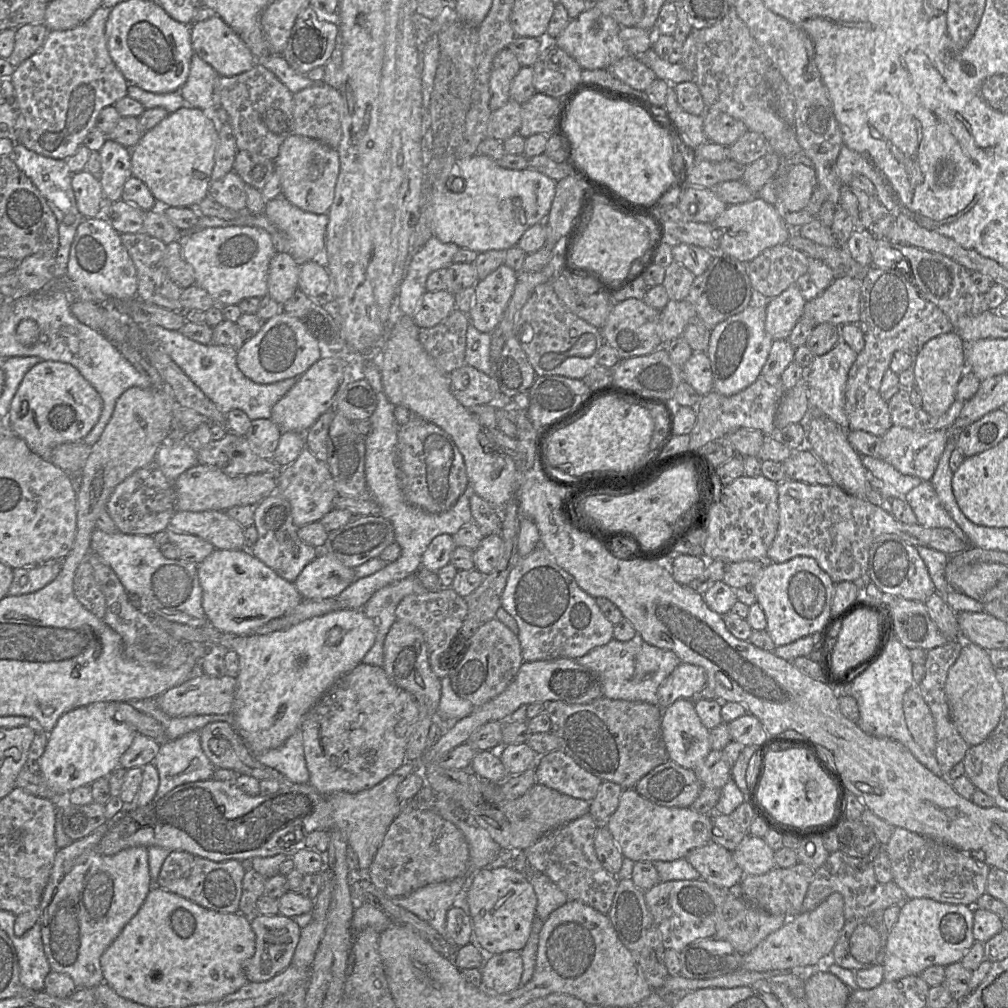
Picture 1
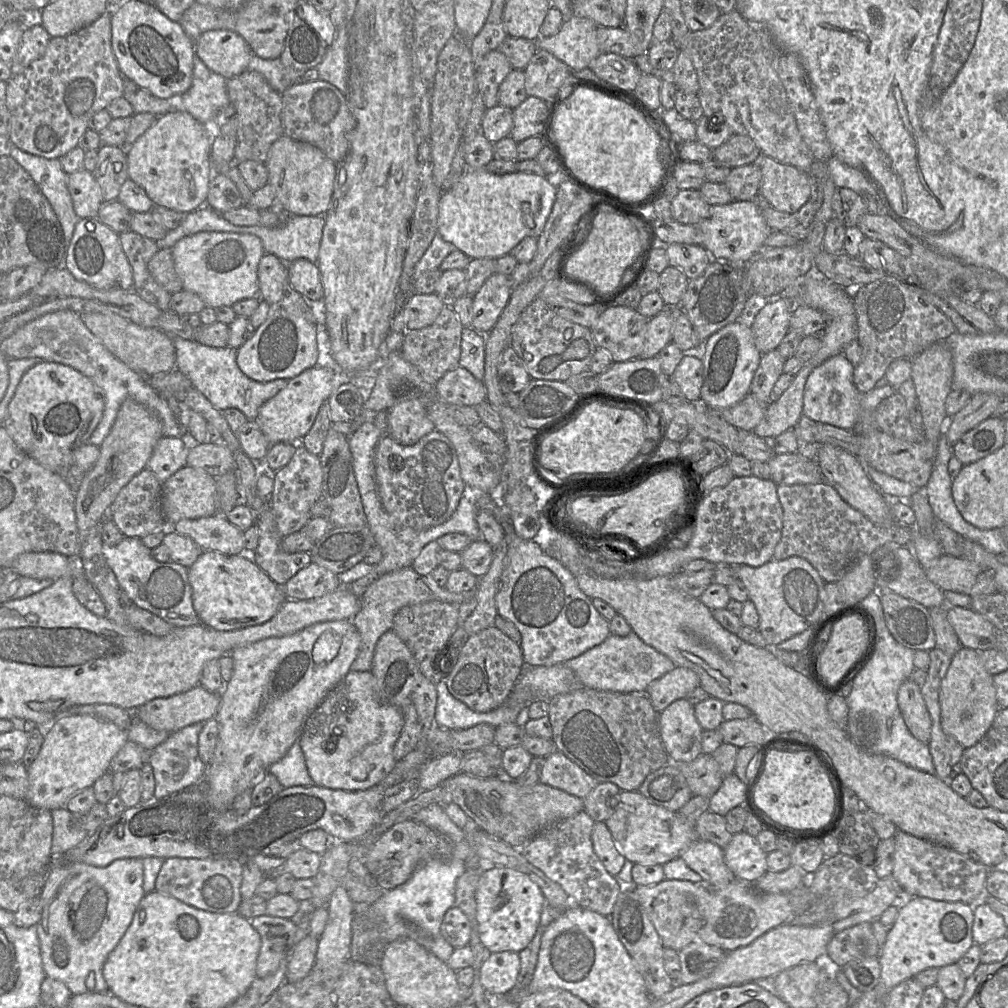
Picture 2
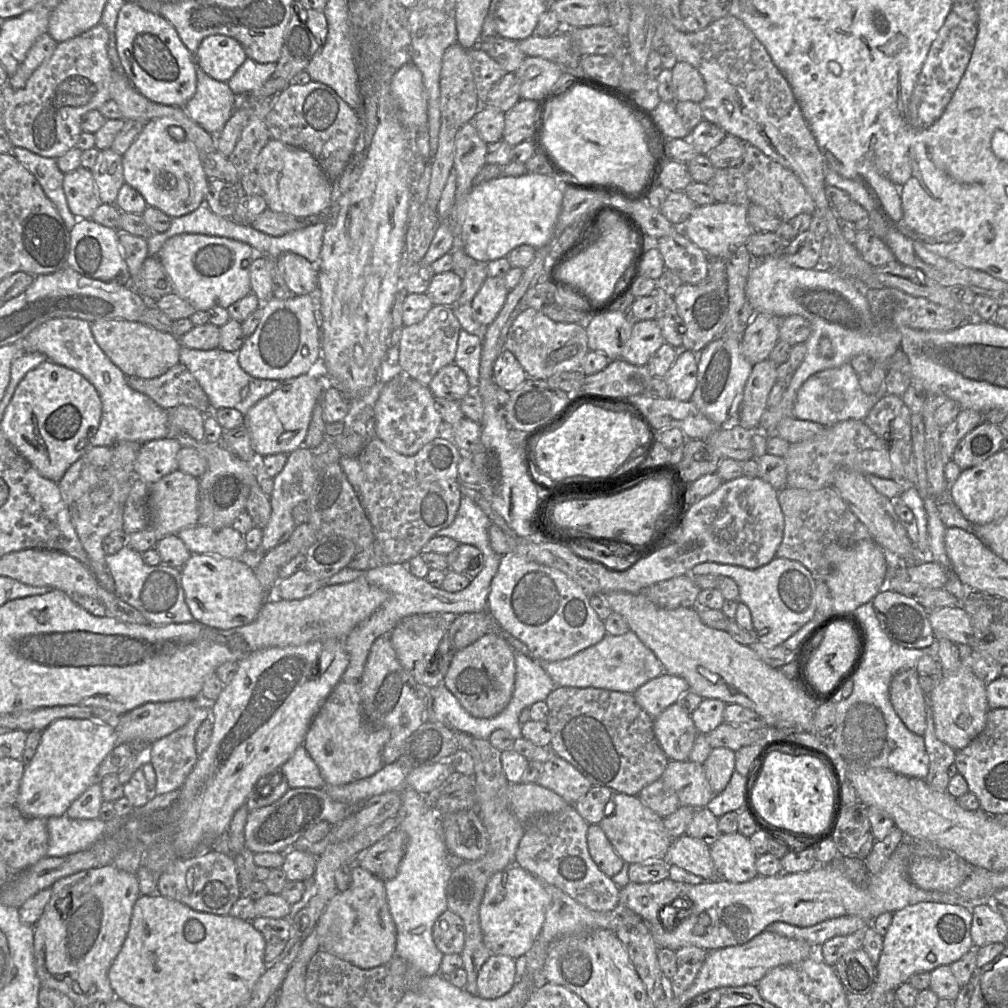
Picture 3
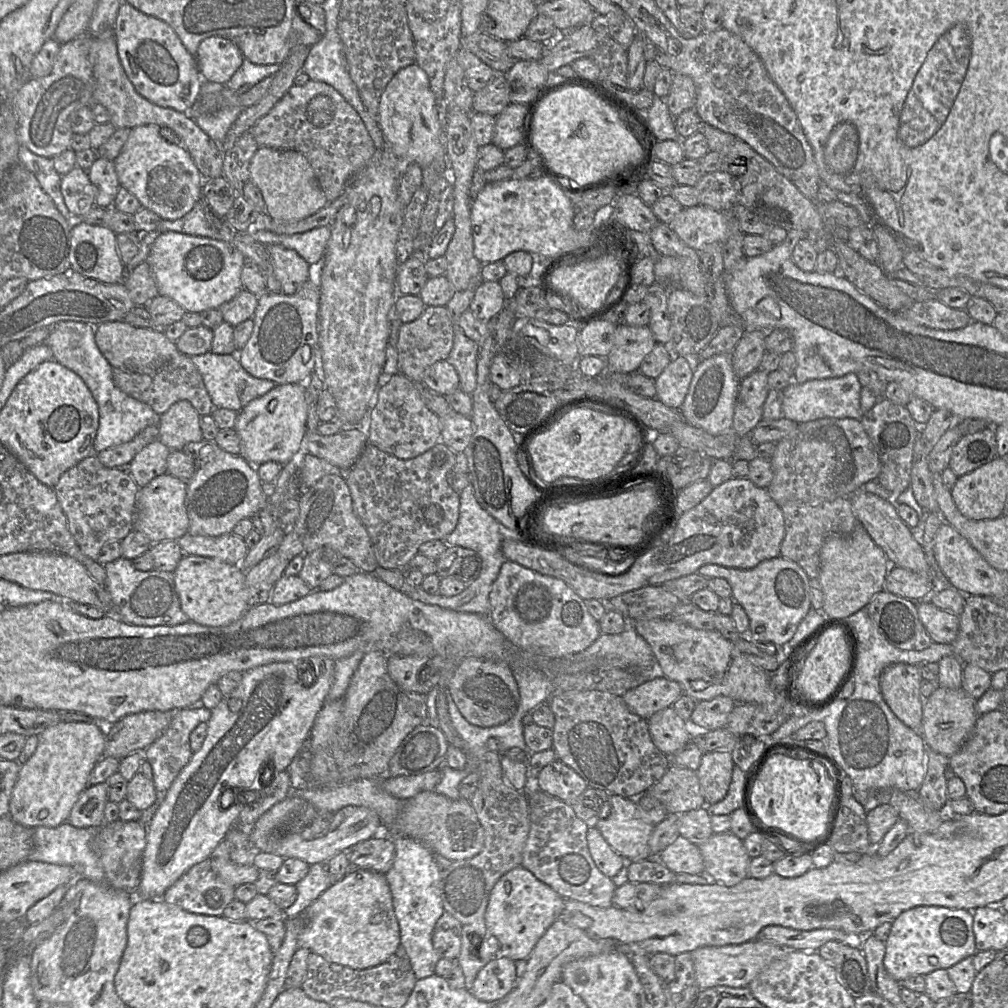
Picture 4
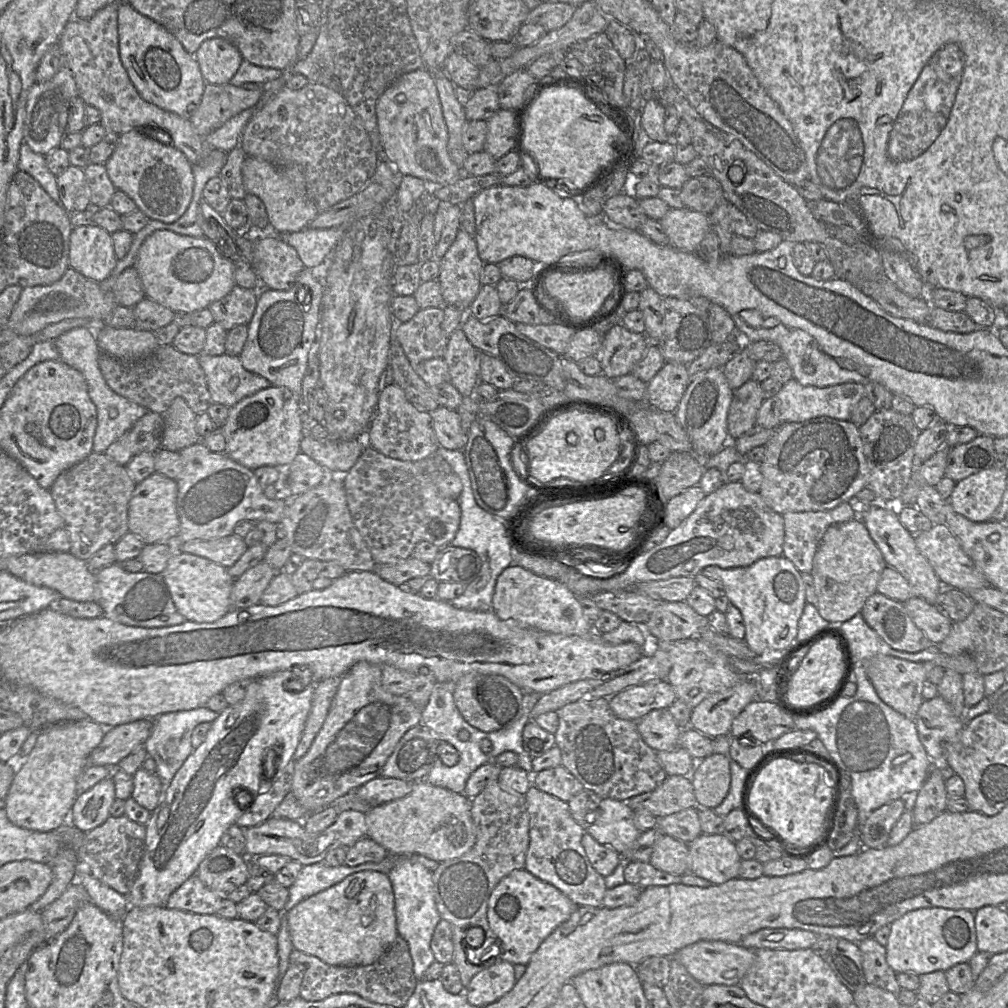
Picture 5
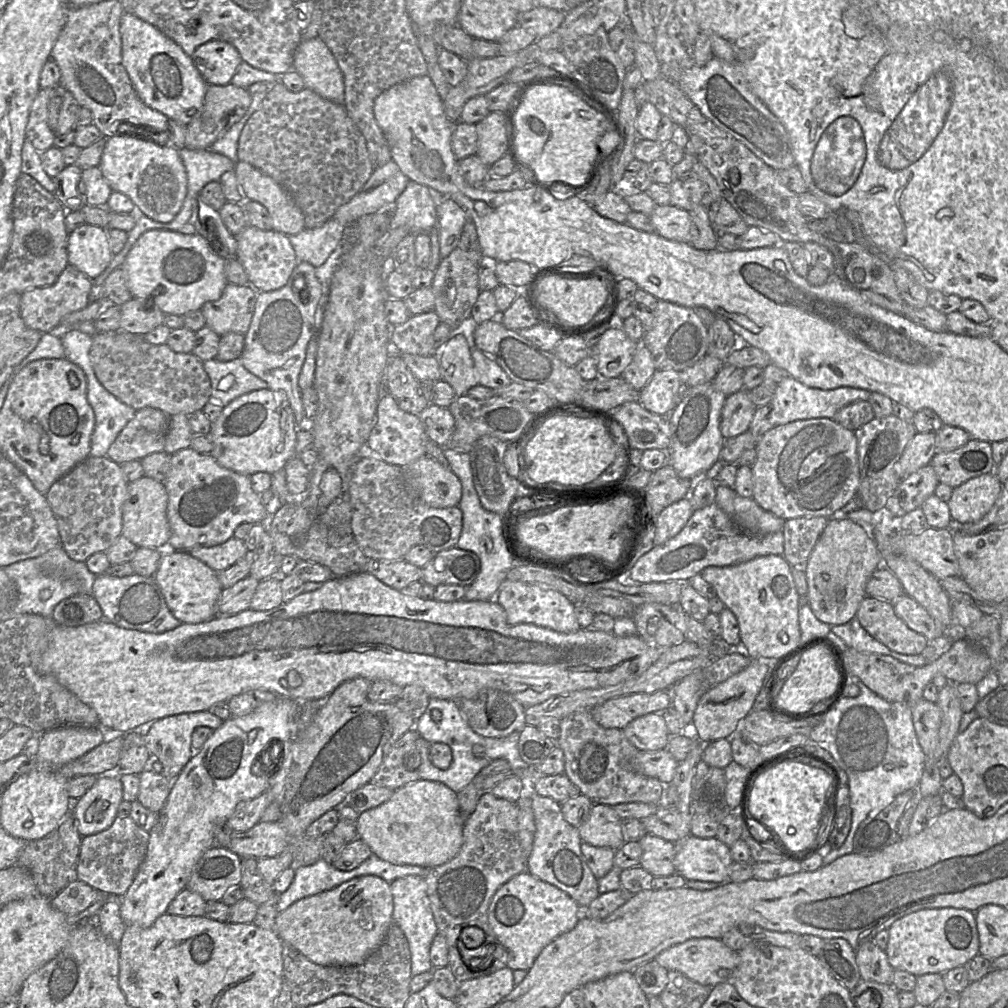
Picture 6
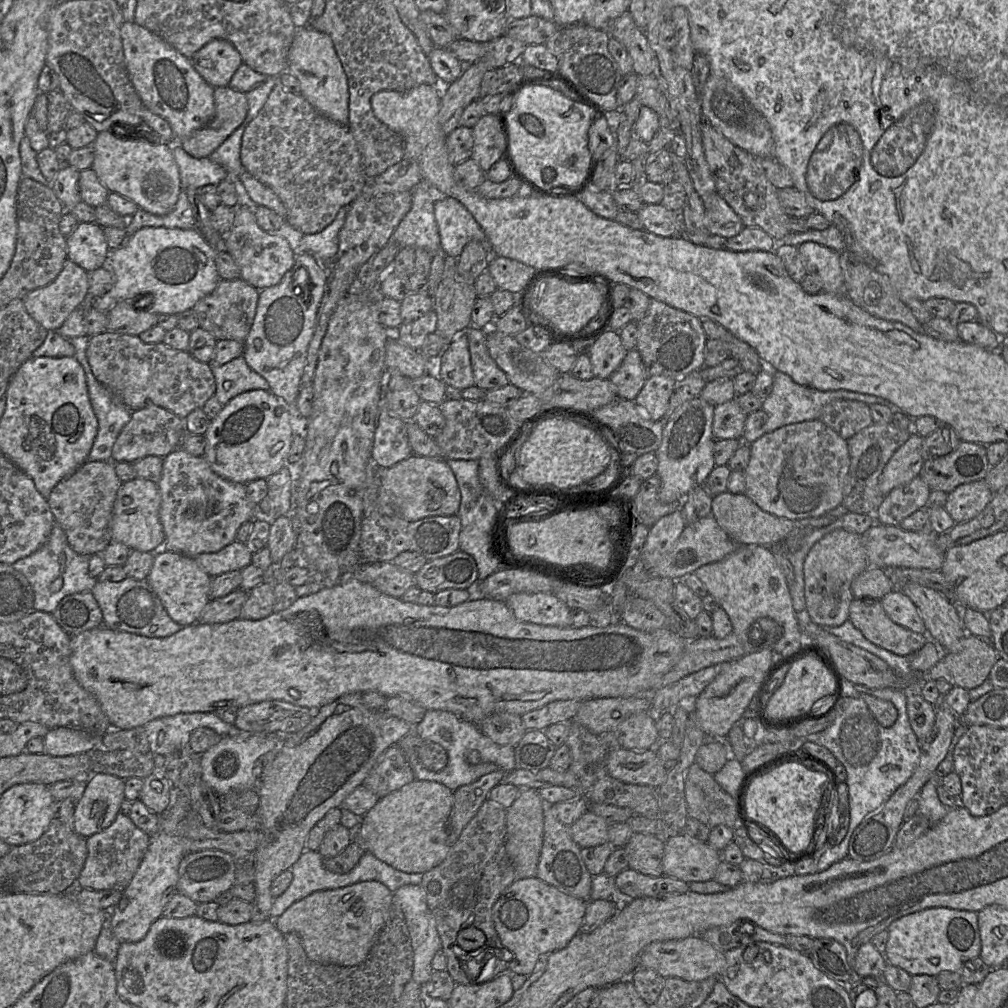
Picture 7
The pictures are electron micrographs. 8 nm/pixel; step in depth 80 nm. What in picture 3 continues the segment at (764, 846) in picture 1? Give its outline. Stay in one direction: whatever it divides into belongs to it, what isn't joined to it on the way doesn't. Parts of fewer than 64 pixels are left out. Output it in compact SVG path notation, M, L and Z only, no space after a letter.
M738 832L721 834L710 845L710 855L719 878L741 883L758 875L755 865L758 855L749 838Z

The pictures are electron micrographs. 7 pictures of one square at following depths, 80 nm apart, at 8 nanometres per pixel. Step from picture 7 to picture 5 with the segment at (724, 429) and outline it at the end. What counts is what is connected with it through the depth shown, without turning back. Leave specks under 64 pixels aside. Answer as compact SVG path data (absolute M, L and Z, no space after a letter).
M749 380L734 391L728 410L729 440L736 440L756 425L759 408L764 402L760 383Z

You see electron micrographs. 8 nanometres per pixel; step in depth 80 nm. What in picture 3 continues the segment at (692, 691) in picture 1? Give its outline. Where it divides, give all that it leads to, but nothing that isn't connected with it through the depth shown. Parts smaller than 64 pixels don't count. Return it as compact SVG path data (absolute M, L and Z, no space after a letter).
M664 671L640 686L633 696L645 712L656 718L689 690L689 684L684 678Z

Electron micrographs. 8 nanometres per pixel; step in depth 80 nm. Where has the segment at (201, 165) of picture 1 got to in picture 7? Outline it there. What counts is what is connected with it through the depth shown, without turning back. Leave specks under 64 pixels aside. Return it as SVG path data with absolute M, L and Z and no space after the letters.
M114 125L109 131L98 132L95 141L92 143L94 151L92 170L95 171L109 192L115 192L128 198L138 208L151 214L167 215L174 209L182 191L180 172L172 150L174 144L154 144L146 139L134 136L129 130L121 134L121 129L121 126Z

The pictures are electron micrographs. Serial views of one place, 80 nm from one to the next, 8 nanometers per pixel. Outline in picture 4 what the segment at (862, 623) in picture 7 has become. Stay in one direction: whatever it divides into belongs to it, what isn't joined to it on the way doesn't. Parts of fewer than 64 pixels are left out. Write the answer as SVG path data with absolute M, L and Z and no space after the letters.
M882 590L866 607L870 619L893 646L921 651L933 642L918 616L917 602Z

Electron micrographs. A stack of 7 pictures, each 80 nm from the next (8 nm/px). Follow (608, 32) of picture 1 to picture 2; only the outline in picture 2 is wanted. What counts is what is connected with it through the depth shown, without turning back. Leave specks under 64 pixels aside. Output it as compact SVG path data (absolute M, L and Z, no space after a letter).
M572 16L555 35L539 37L536 45L564 62L571 71L580 71L588 68L590 62L601 54L597 27L589 18Z

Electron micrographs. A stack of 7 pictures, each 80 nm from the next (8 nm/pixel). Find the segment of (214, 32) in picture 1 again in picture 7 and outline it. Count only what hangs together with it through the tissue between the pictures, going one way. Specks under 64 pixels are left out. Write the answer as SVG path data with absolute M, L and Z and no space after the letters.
M215 39L191 58L195 70L213 88L226 87L243 63L240 53L228 41Z

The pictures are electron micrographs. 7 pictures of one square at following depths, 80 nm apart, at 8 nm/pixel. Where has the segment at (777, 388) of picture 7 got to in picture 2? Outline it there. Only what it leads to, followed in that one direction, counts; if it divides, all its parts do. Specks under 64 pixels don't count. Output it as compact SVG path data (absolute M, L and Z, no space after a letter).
M844 353L833 356L816 367L808 376L804 387L803 417L814 422L852 430L861 411L875 411L883 400L896 393L891 386L874 388L868 393L861 393L853 383L853 372L854 367Z

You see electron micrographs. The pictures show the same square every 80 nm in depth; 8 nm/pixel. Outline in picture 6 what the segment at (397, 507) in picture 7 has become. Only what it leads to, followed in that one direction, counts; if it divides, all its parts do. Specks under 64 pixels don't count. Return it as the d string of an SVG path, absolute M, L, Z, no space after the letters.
M423 456L403 468L426 505L433 508L459 505L462 485L452 470L445 469L429 456Z

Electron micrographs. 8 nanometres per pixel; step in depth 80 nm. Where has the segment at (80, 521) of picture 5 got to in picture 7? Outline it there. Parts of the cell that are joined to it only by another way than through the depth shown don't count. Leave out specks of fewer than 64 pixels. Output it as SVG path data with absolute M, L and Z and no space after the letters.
M86 461L84 462L72 474L67 476L65 479L61 480L51 490L51 493L49 494L49 497L47 498L47 503L50 507L50 510L53 514L56 524L60 526L62 530L65 532L68 544L78 554L91 556L92 554L101 553L111 542L110 521L112 517L112 511L114 507L114 502L116 500L117 492L122 484L122 482L120 481L120 479L118 478L115 472L114 463L115 462L113 461Z

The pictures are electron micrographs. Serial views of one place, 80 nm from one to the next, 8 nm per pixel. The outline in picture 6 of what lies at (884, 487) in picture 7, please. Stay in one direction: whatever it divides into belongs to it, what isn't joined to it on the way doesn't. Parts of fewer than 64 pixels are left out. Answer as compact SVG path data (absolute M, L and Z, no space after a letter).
M916 433L895 464L897 476L903 480L920 468L930 464L937 454L936 433Z

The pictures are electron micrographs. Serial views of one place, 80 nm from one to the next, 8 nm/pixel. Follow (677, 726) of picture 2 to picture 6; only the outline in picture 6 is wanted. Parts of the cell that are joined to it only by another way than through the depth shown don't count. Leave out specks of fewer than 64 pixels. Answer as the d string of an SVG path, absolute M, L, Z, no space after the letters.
M662 713L640 716L622 730L629 742L639 751L666 749L671 737Z

